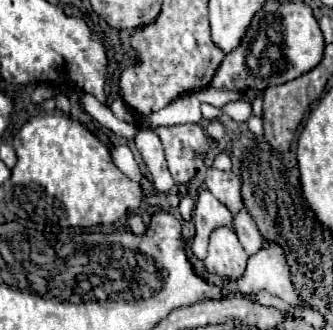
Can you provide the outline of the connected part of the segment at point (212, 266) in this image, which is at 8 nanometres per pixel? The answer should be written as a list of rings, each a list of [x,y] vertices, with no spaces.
[[[216,227],[210,233],[208,257],[204,259],[206,269],[222,279],[236,279],[244,273],[248,255],[242,249],[232,227]]]

